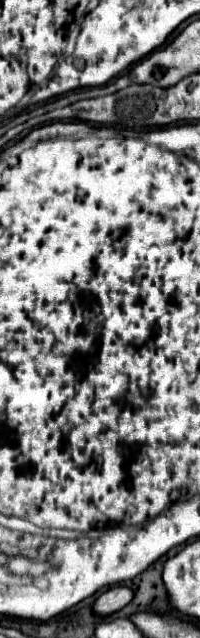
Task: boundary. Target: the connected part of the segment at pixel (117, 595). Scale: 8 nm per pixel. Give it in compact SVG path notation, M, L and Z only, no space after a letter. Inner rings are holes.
M117 586L117 588L103 592L95 600L93 608L95 608L97 614L113 614L113 612L121 610L123 606L127 606L131 600L133 600L133 590L125 588L125 586Z

